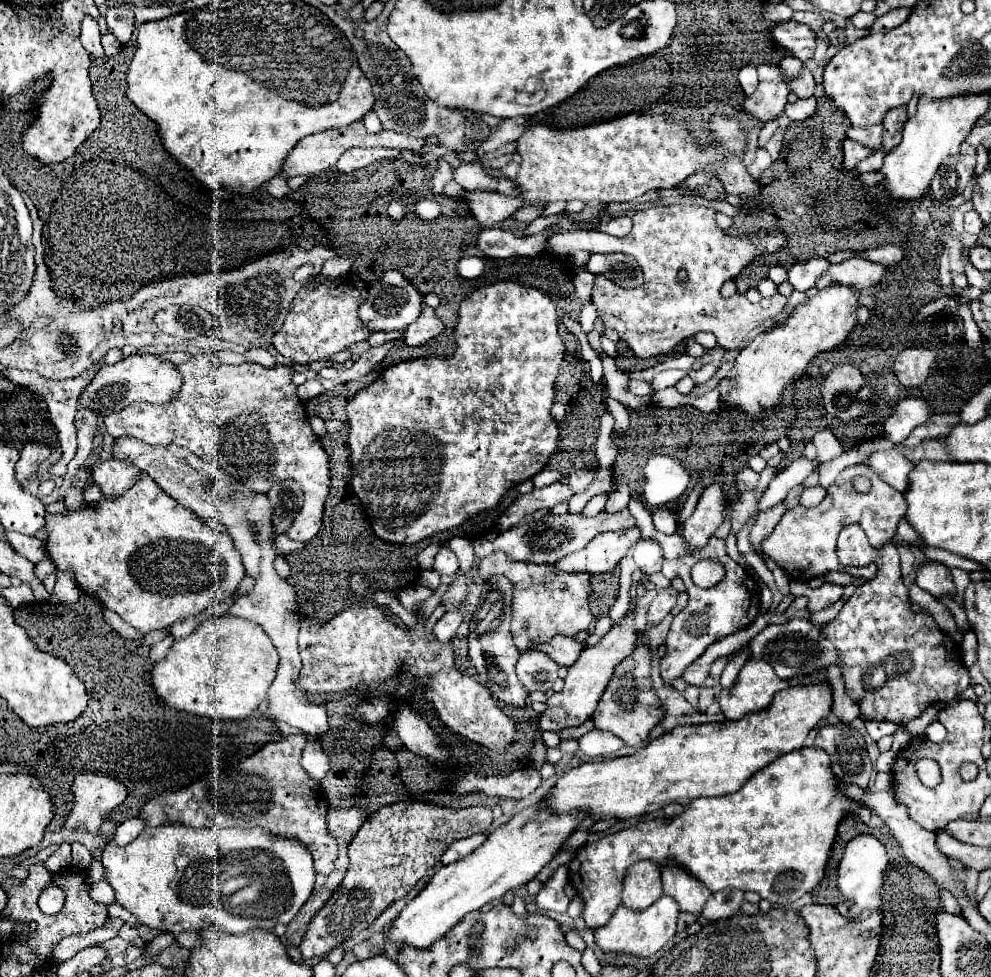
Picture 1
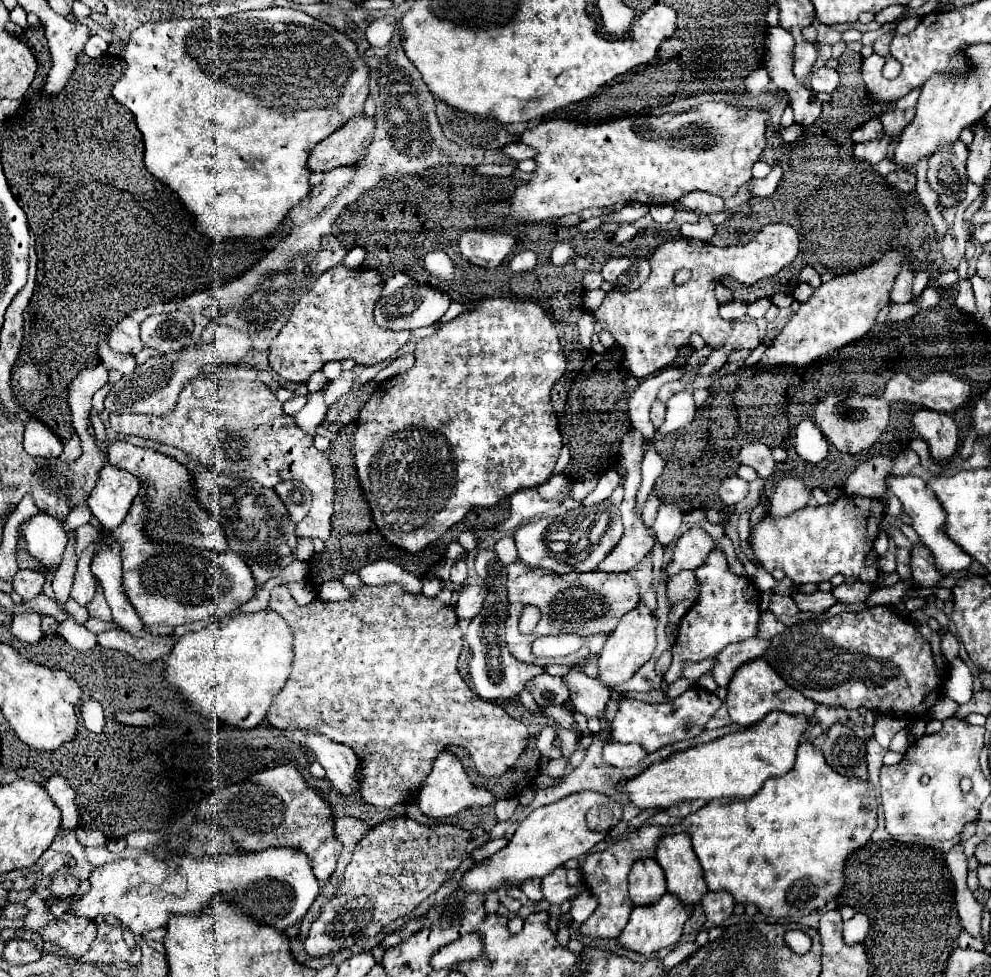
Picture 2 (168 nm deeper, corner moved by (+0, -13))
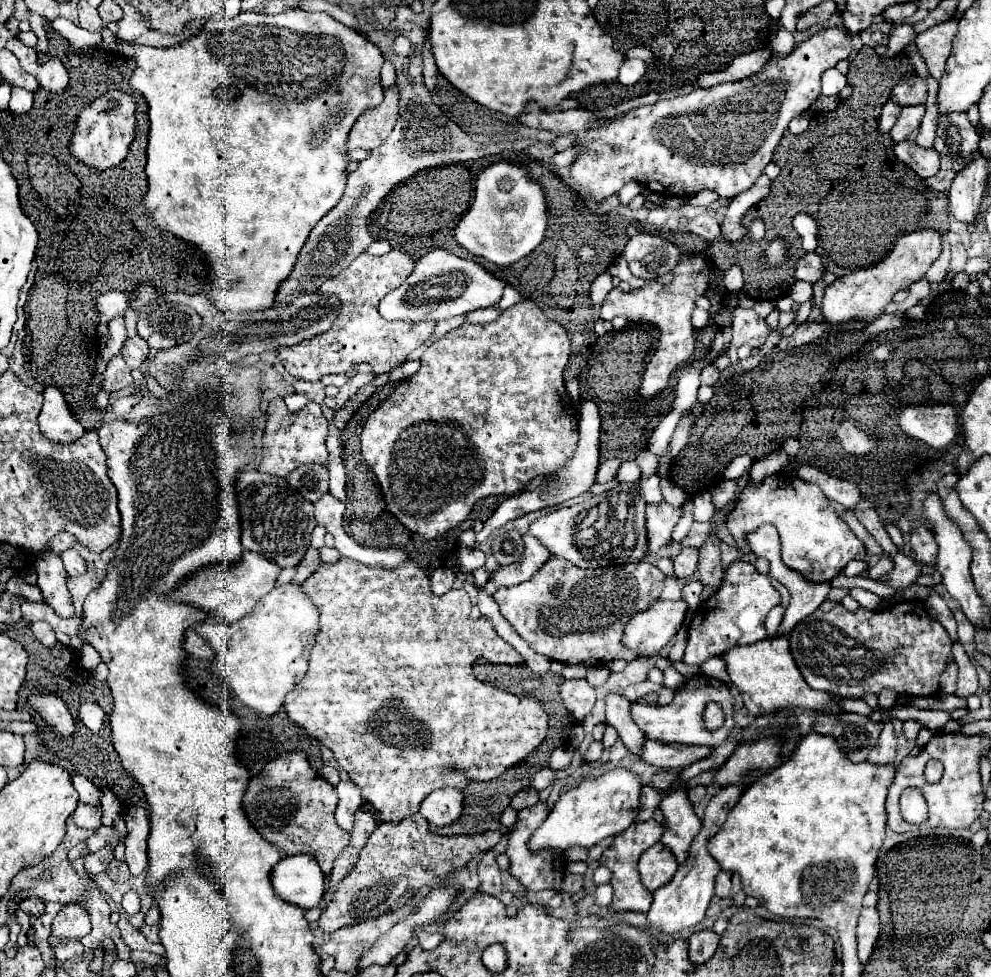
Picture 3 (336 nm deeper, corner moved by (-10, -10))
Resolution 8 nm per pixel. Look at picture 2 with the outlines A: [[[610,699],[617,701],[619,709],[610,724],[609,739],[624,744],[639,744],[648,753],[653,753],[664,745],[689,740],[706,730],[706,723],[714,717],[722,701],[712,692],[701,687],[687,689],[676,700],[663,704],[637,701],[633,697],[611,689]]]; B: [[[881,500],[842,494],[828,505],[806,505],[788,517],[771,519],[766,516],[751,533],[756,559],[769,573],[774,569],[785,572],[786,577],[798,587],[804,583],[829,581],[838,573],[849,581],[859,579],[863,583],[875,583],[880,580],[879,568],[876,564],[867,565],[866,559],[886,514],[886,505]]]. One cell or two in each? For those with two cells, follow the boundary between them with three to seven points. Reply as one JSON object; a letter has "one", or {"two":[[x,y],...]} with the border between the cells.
{"A":"one","B":"one"}

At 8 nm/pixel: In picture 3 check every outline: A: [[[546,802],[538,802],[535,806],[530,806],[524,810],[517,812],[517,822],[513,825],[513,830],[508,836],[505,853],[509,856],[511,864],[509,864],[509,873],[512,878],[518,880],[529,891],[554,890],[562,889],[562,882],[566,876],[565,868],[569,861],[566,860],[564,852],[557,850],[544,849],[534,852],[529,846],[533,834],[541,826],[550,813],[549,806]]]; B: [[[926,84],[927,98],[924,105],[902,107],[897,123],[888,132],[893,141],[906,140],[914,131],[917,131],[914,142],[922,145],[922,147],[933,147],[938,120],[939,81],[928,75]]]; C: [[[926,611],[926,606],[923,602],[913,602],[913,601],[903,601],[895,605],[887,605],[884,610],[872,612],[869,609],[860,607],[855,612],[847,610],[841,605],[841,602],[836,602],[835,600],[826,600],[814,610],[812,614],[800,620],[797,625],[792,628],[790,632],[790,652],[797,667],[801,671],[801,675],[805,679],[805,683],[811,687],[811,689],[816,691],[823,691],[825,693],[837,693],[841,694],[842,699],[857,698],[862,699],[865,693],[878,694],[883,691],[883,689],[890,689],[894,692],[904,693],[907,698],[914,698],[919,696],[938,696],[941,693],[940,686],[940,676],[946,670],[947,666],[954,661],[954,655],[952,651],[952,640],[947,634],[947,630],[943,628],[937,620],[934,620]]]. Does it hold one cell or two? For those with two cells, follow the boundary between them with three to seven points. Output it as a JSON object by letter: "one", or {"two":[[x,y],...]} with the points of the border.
{"A":"one","B":{"two":[[924,104],[925,111],[917,131]]},"C":"one"}

